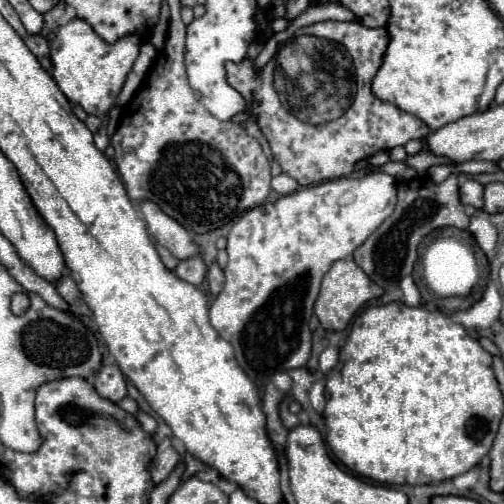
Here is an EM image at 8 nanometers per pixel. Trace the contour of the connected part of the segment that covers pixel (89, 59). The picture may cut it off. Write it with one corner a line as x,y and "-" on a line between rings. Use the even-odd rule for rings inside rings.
71,19
63,27
59,27
57,37
51,43
53,77
71,103
81,105
89,115
105,117
107,111
115,105
117,95
121,93
125,77
139,55
139,47
139,35
125,35
115,43
107,43
93,31
93,27
85,19

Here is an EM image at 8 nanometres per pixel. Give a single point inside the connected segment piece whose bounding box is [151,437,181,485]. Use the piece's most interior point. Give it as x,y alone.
167,457

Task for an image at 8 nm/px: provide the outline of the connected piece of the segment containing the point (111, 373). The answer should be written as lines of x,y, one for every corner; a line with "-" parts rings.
103,365
97,371
93,385
101,397
107,397
109,401
115,401
115,403
119,403
127,395
125,375
119,371
117,365

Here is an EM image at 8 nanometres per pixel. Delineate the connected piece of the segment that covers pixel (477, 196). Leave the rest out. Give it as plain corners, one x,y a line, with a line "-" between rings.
467,179
461,185
459,195
461,195
461,203
463,205
473,205
475,209
483,207
483,185
481,183
477,183
473,179

